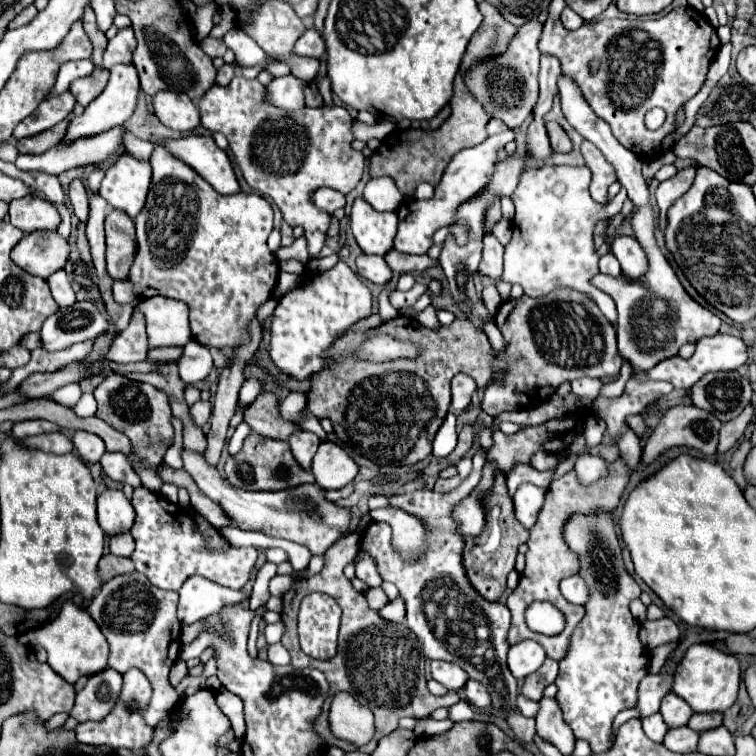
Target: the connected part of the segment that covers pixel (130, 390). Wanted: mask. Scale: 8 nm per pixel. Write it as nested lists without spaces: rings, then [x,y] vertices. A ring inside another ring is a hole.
[[[110,373],[94,391],[96,403],[98,403],[98,411],[96,417],[100,417],[102,421],[106,421],[108,425],[112,425],[114,429],[126,433],[132,441],[132,447],[136,451],[136,461],[140,461],[140,467],[133,465],[134,471],[140,477],[142,485],[150,491],[158,491],[162,480],[155,471],[155,467],[160,465],[160,461],[164,459],[164,453],[168,449],[166,441],[174,439],[174,427],[170,423],[172,411],[168,405],[168,397],[166,393],[158,391],[156,387],[148,385],[148,383],[138,383],[132,381],[120,373]],[[128,415],[128,417],[124,417]],[[130,415],[150,415],[144,419],[132,419]]]

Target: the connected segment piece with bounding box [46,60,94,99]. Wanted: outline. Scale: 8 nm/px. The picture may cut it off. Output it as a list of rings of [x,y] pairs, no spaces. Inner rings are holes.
[[[90,60],[68,61],[62,64],[60,71],[57,73],[54,87],[46,93],[46,99],[52,97],[52,95],[58,95],[58,93],[64,93],[72,85],[72,81],[86,77],[92,71],[94,71],[94,64]]]

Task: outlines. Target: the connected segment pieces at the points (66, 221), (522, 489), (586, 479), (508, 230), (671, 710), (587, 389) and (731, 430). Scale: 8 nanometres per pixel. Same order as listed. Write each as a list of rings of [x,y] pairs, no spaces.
[[[56,205],[56,207],[58,207],[58,211],[60,211],[60,215],[62,215],[62,227],[58,227],[58,233],[60,233],[64,239],[68,239],[68,237],[70,237],[70,213],[68,213],[66,205]]]
[[[522,483],[518,487],[518,491],[514,493],[512,501],[514,501],[514,513],[516,513],[516,519],[526,527],[530,529],[538,517],[538,511],[544,503],[544,489],[532,485],[532,483]]]
[[[582,455],[576,461],[576,475],[582,485],[594,483],[594,479],[604,475],[604,459],[600,455]]]
[[[502,219],[502,221],[498,221],[498,223],[492,227],[492,233],[494,233],[494,237],[496,237],[502,245],[506,245],[506,243],[510,241],[510,237],[512,237],[512,225],[510,225],[506,219]]]
[[[672,691],[668,695],[664,695],[662,699],[662,707],[660,707],[660,713],[664,717],[664,723],[672,729],[672,727],[682,727],[688,723],[688,719],[692,717],[692,709],[690,705],[680,699],[678,695],[674,695]]]
[[[582,377],[572,381],[572,391],[578,397],[588,397],[588,399],[596,399],[602,391],[602,381],[600,379],[590,379],[590,377]]]
[[[748,405],[736,419],[732,419],[728,423],[722,423],[718,453],[726,453],[728,449],[732,449],[738,443],[738,439],[744,435],[744,431],[748,427],[752,415],[754,415],[754,409],[752,409],[752,405]]]

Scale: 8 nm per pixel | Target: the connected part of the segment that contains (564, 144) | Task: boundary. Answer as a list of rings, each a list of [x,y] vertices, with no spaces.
[[[554,121],[546,123],[546,131],[550,137],[550,145],[556,153],[570,153],[572,151],[572,141],[558,123],[554,123]]]

